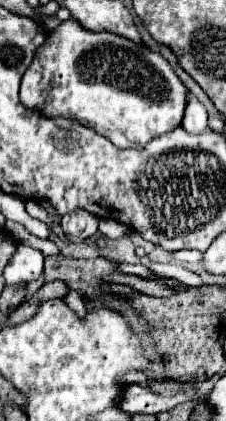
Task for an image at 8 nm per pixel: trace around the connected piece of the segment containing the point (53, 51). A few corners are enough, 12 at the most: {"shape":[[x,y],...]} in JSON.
{"shape":[[70,18],[20,100],[118,148],[182,124],[158,52]]}

